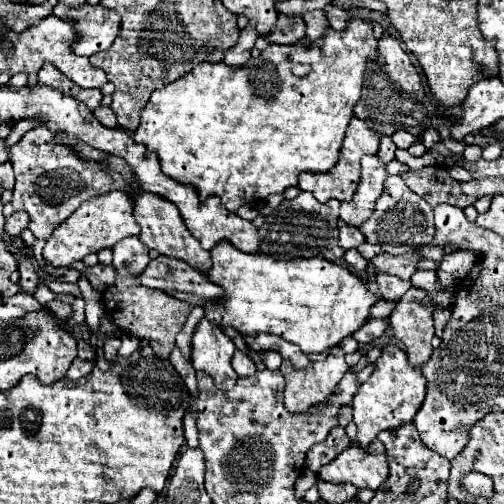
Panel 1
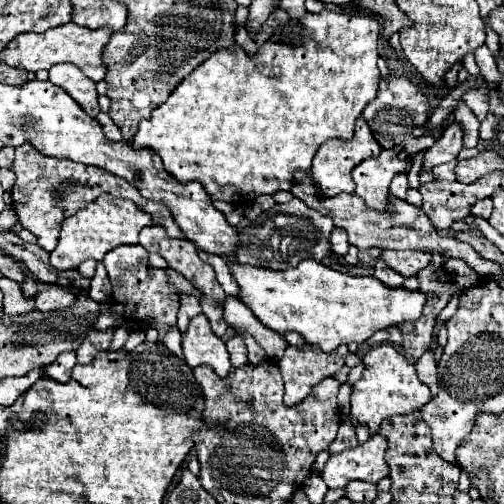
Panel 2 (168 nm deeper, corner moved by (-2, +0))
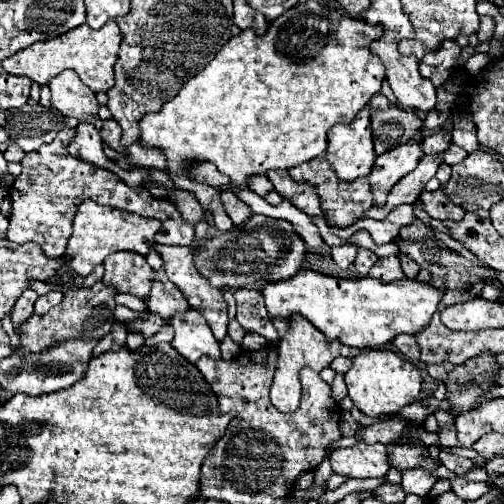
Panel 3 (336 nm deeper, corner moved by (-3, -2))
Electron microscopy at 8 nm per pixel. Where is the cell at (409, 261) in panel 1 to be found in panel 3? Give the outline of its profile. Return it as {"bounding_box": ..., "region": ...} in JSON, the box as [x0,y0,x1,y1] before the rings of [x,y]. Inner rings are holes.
{"bounding_box":[399,254,419,278],"region":[[[399,254],[399,260],[401,260],[401,268],[403,268],[405,276],[407,278],[415,278],[417,272],[419,272],[419,266],[409,256],[405,256],[405,254]]]}

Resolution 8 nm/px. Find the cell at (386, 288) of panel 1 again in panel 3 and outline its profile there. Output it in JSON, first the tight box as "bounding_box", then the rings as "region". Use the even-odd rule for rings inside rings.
{"bounding_box":[369,256,405,282],"region":[[[385,256],[385,258],[379,258],[373,268],[369,270],[369,276],[371,278],[377,278],[381,282],[393,282],[393,280],[401,280],[405,278],[401,266],[399,266],[399,258],[397,256]]]}

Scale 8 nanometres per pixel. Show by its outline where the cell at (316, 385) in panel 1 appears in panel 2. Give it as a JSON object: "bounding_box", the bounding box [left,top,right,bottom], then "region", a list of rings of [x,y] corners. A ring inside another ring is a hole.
{"bounding_box":[278,344,348,404],"region":[[[304,344],[302,348],[288,346],[284,358],[278,362],[284,378],[284,404],[300,404],[320,380],[332,376],[344,366],[348,348],[340,346],[336,352],[322,352],[318,346]]]}

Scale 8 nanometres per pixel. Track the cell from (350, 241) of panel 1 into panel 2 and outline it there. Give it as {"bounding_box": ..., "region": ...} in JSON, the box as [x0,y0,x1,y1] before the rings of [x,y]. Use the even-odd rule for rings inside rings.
{"bounding_box":[330,228,350,256],"region":[[[336,228],[334,234],[330,234],[330,248],[332,248],[334,254],[340,254],[340,256],[344,256],[348,252],[350,244],[348,244],[348,238],[346,238],[346,234],[342,230]]]}

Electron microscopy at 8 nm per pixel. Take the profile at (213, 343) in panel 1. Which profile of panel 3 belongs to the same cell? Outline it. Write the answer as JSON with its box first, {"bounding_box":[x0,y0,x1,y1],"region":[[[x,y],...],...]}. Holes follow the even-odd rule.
{"bounding_box":[169,310,221,364],"region":[[[197,310],[175,316],[175,320],[171,320],[169,324],[175,330],[171,346],[175,346],[175,350],[181,352],[181,356],[185,356],[189,362],[195,364],[201,356],[209,356],[213,360],[221,358],[219,342],[215,340],[209,324]]]}

